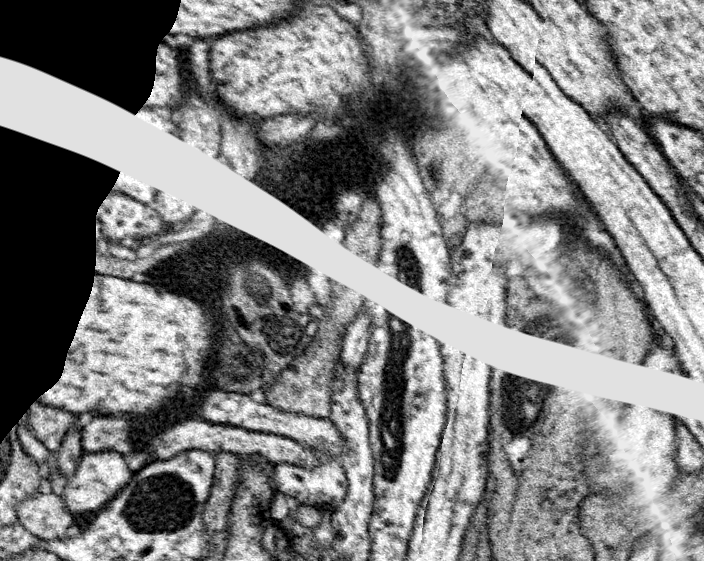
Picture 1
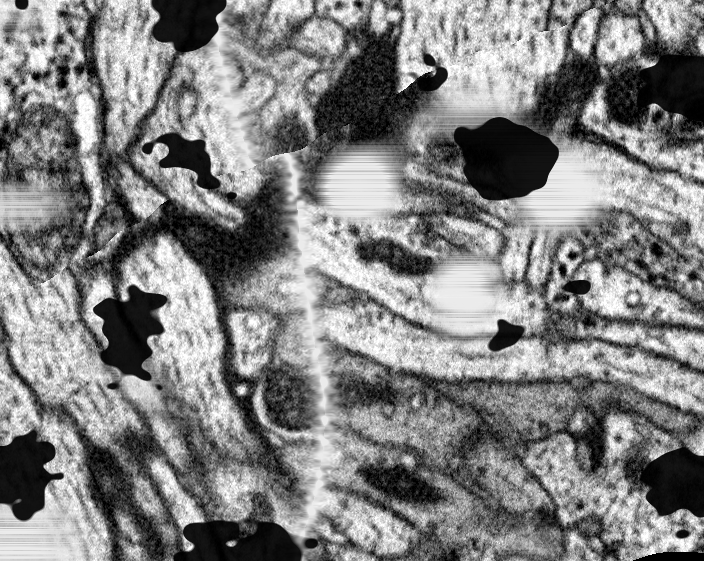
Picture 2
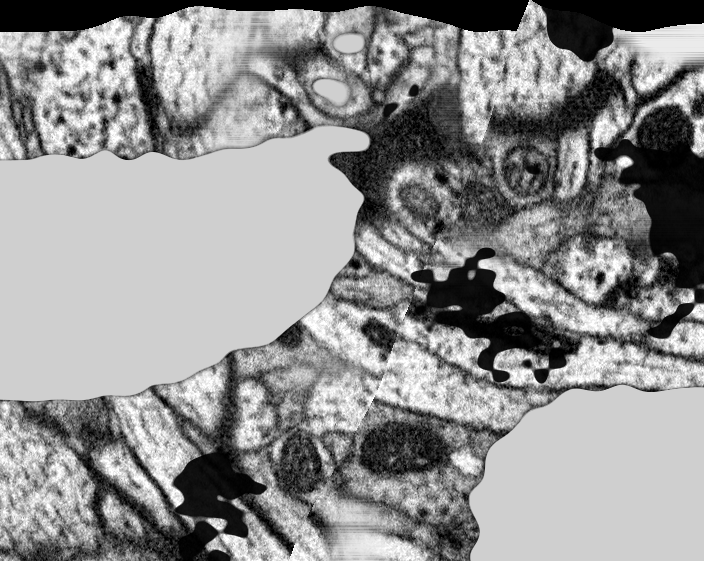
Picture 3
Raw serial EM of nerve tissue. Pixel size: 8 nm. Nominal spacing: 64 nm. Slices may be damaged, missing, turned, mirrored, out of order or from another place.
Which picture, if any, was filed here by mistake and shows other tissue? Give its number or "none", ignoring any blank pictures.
none

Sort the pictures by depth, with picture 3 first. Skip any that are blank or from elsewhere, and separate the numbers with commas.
3, 1, 2

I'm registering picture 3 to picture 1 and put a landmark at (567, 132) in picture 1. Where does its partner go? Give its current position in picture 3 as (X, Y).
(146, 424)

